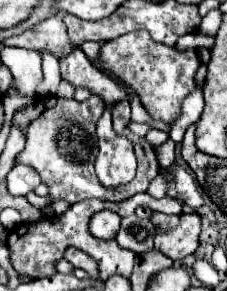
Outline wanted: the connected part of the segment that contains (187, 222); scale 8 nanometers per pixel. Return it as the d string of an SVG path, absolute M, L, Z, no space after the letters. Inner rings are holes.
M183 214L181 224L173 232L159 232L155 236L155 248L171 260L183 260L199 246L201 218L199 214Z

